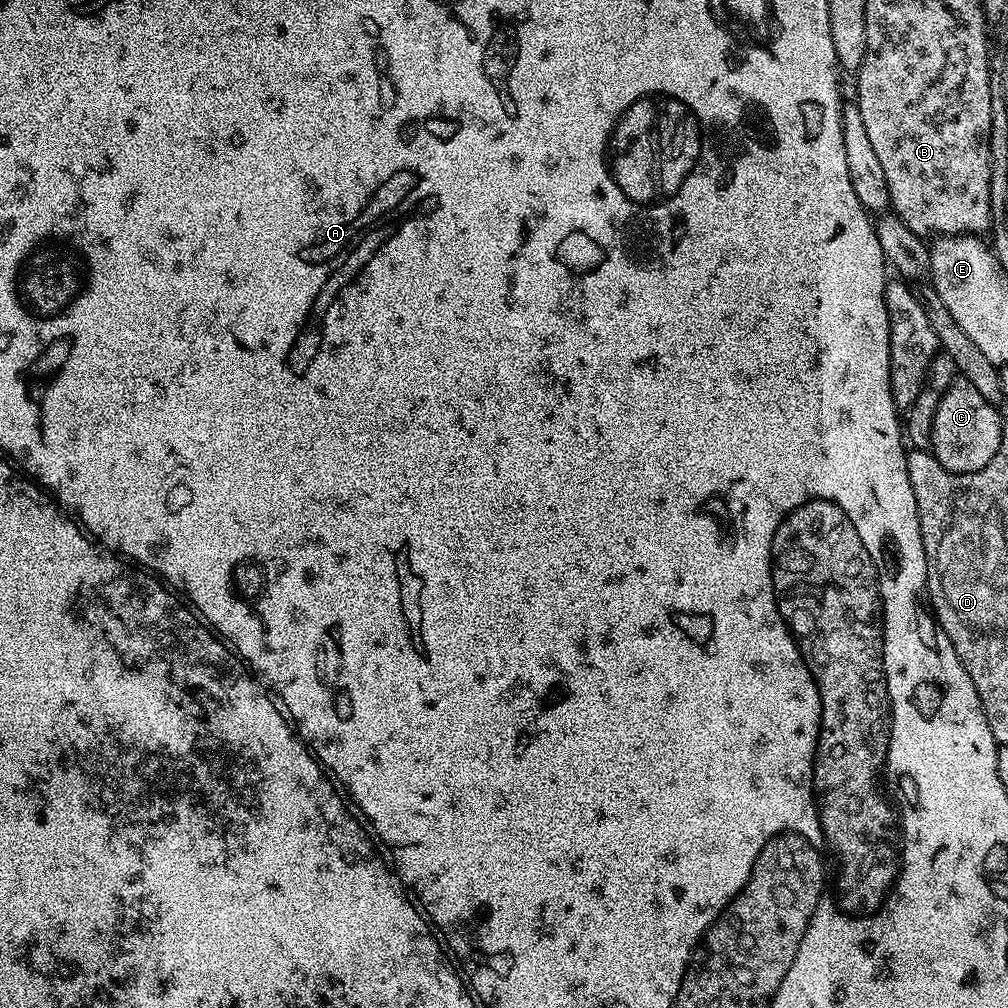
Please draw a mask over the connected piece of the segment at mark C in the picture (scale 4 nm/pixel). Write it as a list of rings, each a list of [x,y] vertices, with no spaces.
[[[957,379],[946,389],[935,403],[934,426],[932,427],[931,453],[936,461],[951,472],[977,472],[998,454],[1002,438],[997,405],[986,402],[970,382]]]

